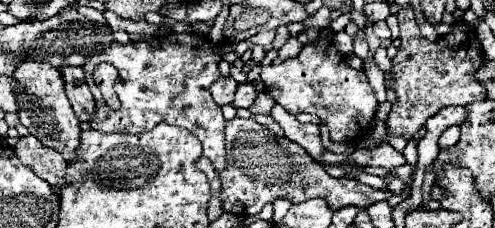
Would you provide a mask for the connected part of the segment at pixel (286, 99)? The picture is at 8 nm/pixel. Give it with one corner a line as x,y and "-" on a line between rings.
329,35
307,43
297,57
287,59
281,65
263,67
261,81
265,83
265,89
271,93
275,103
281,103
291,115
319,115
329,127
331,141
351,143
349,139
363,135
375,119
377,99
367,75
349,65
349,59
335,49

